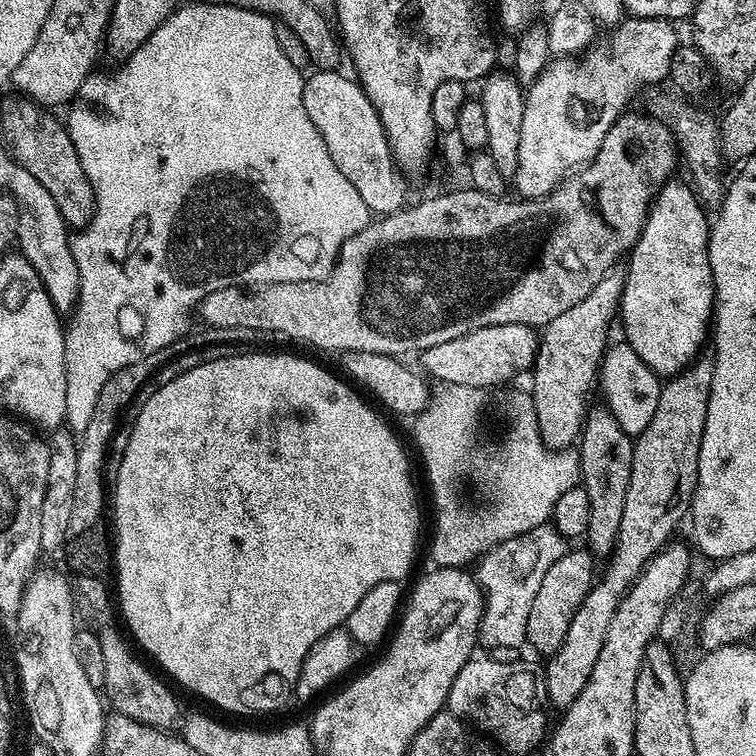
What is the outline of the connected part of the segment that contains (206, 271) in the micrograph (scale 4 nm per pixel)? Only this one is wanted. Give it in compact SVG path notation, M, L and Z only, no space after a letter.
M211 2L187 4L177 8L162 26L158 26L148 41L138 46L138 50L134 50L134 54L117 67L120 69L113 76L88 76L80 87L79 99L67 109L66 127L70 142L74 142L74 150L78 150L78 162L82 162L82 170L86 170L86 178L96 199L92 221L71 237L74 262L78 262L80 287L75 309L70 316L72 325L69 323L64 333L64 424L72 434L86 430L94 415L94 406L98 403L98 394L102 394L102 386L106 386L110 374L118 374L122 366L130 366L143 356L163 348L172 348L175 340L188 328L188 315L191 312L193 315L202 301L214 294L214 290L229 286L263 286L321 279L335 266L340 247L370 223L370 213L361 195L334 166L322 134L306 114L306 107L303 106L305 77L282 54L275 38L276 24L272 17L238 6L214 6Z

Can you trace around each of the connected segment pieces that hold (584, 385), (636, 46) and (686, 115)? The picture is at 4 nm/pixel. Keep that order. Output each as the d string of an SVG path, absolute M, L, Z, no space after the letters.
M613 270L605 274L602 282L566 314L558 314L554 322L543 325L536 349L536 362L530 369L532 376L532 409L545 448L568 450L579 441L589 407L588 391L593 391L598 380L600 361L609 347L608 327L617 319L620 296L624 293L625 273Z
M633 16L622 20L619 24L615 25L611 29L612 32L612 44L608 44L605 48L599 48L599 46L593 46L583 53L579 58L556 58L549 63L545 68L544 73L539 76L537 80L529 85L524 97L524 113L522 114L522 138L518 141L518 170L516 171L516 178L514 181L514 187L517 188L521 197L529 200L538 200L541 196L550 195L553 190L563 184L566 177L569 174L575 173L577 170L584 167L585 164L589 164L591 160L596 157L598 150L600 149L600 143L602 138L606 138L606 134L610 130L610 126L614 126L614 122L625 115L626 109L624 108L628 104L628 99L635 94L636 88L640 88L643 84L652 84L648 86L656 86L659 80L662 82L668 80L668 71L670 70L670 62L674 58L676 49L681 47L682 40L676 33L677 25L670 20L655 20L654 18L638 18Z
M652 90L648 96L647 111L655 116L658 120L663 120L672 130L672 135L676 137L676 144L682 160L688 163L688 172L692 175L690 179L691 187L694 189L696 199L704 205L705 209L716 210L724 203L724 193L726 191L726 179L724 180L724 168L720 165L722 161L722 145L720 142L720 125L717 117L711 116L708 112L703 112L700 108L695 108L695 103L689 102L683 95L668 92L656 92L660 90Z

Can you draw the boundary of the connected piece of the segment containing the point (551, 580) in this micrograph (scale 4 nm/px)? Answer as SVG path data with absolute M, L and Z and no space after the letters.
M573 547L554 562L535 595L534 603L531 604L530 618L526 625L526 644L528 648L532 647L534 651L541 652L541 657L553 656L558 646L562 646L566 630L570 630L570 622L574 619L574 614L578 614L578 606L582 606L586 594L592 589L594 557L591 552L580 548Z

